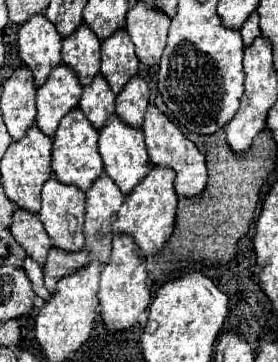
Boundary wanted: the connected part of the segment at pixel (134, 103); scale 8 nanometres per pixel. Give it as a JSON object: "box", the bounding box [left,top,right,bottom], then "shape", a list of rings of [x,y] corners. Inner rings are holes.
{"box":[116,77,148,127],"shape":[[[132,77],[124,91],[116,97],[116,115],[130,127],[142,127],[144,113],[148,107],[148,85],[140,77]]]}

